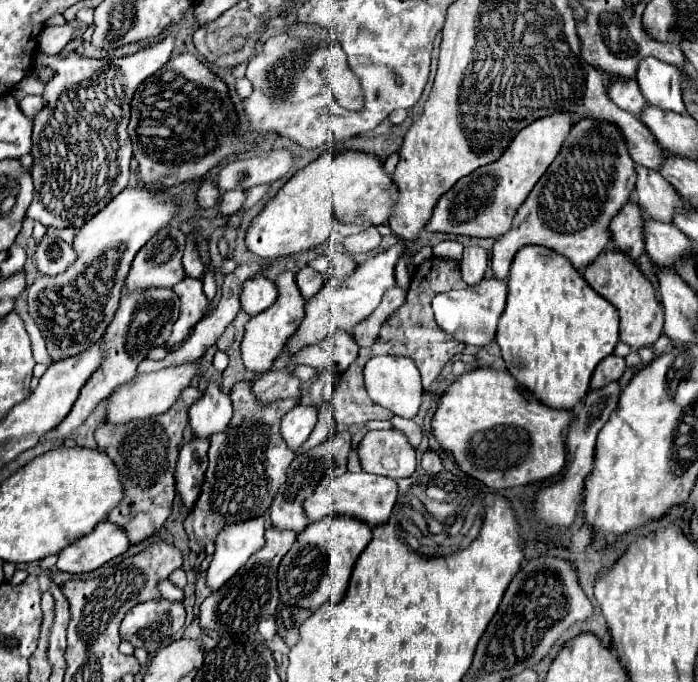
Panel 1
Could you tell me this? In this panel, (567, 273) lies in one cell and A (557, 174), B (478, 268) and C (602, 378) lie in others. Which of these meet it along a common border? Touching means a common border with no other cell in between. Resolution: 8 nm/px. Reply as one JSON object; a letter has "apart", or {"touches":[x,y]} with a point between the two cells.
{"A":{"touches":[545,247]},"B":"apart","C":{"touches":[595,366]}}

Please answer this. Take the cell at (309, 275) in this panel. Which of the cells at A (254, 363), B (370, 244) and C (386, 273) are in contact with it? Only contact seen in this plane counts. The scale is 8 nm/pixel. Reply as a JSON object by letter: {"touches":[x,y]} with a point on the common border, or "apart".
{"A":{"touches":[299,288]},"B":"apart","C":{"touches":[315,294]}}

